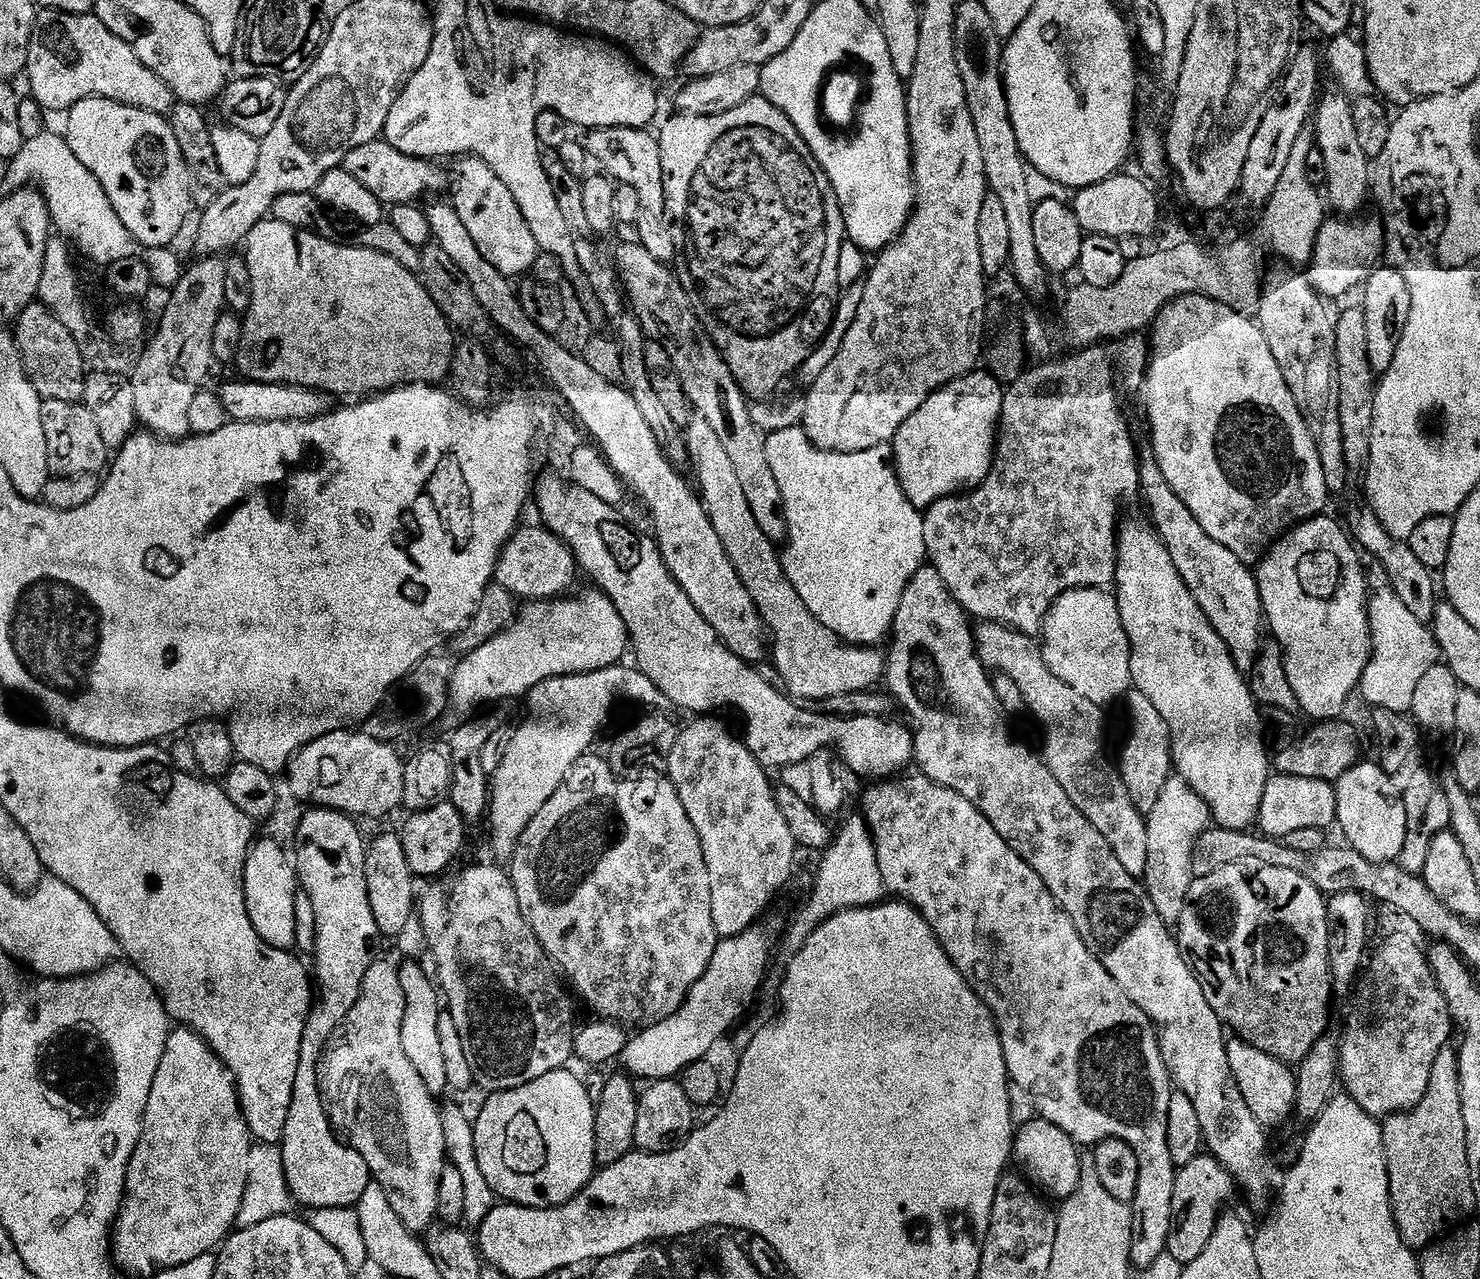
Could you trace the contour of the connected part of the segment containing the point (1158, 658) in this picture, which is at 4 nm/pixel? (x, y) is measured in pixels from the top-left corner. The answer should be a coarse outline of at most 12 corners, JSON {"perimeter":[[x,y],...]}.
{"perimeter":[[1151,523],[1118,532],[1132,683],[1179,779],[1251,829],[1262,716]]}

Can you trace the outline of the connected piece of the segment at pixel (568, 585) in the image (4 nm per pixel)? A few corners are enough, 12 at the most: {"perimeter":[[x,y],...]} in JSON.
{"perimeter":[[517,527],[495,583],[524,602],[571,593],[572,551],[545,527]]}

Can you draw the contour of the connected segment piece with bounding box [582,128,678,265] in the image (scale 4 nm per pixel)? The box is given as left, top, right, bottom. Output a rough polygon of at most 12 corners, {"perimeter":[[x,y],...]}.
{"perimeter":[[593,128],[584,149],[638,190],[640,245],[676,259],[660,142],[643,128]]}

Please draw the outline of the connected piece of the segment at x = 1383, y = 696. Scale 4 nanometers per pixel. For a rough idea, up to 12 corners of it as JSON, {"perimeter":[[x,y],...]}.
{"perimeter":[[1402,598],[1368,602],[1372,654],[1358,696],[1411,713],[1436,637]]}

